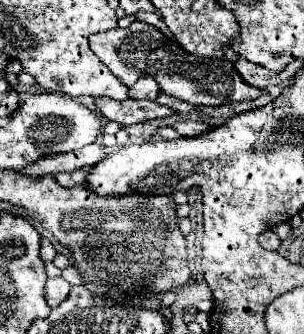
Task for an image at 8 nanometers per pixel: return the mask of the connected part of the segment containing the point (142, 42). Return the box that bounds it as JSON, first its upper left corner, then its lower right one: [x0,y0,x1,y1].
[90,22,262,106]

